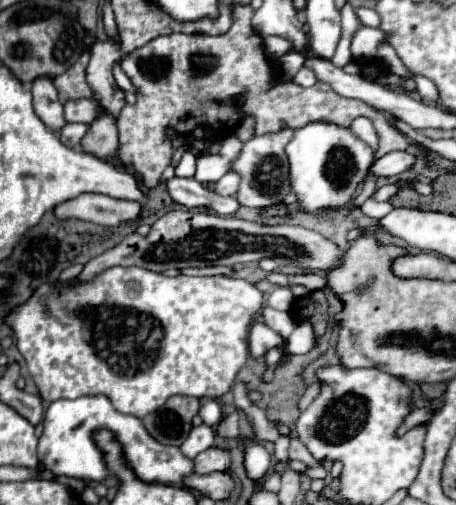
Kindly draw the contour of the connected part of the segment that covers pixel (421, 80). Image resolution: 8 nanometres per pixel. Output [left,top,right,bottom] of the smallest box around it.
[414,76,439,101]

